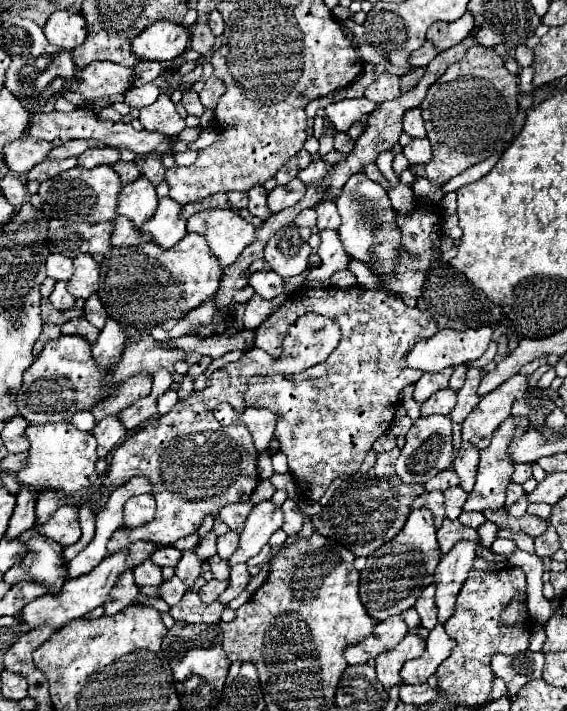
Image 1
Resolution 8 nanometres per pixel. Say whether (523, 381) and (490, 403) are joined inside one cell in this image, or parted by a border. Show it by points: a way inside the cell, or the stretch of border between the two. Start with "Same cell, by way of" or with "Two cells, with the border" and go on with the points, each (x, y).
Same cell, by way of (506, 389)

